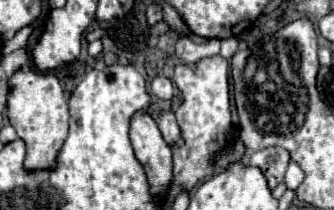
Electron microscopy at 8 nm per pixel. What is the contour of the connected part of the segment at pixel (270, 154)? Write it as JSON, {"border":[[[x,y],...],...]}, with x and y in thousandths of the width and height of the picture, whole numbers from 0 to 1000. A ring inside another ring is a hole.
{"border":[[[793,700],[781,719],[751,729],[746,786],[775,795],[799,852],[805,900],[823,900],[847,862],[853,805],[865,786],[865,729],[847,700]]]}

